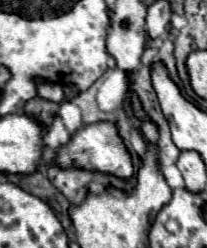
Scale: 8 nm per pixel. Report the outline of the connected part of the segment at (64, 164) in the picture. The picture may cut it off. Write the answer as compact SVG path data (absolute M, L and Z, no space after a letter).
M108 120L88 124L88 126L80 128L76 134L72 134L72 138L56 150L54 164L62 170L78 168L78 170L88 170L88 172L110 174L110 176L116 176L116 178L122 178L122 180L130 180L132 174L134 174L132 156L126 150L124 140L120 138L118 126L116 126L116 122L108 122Z

